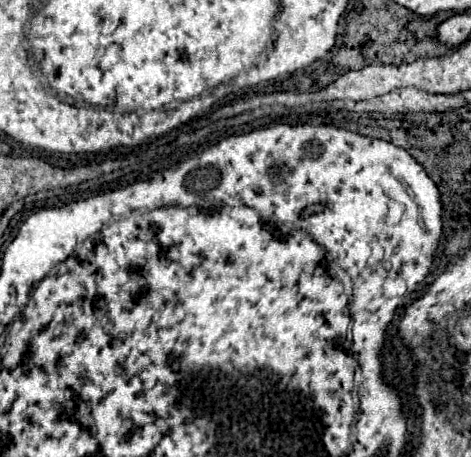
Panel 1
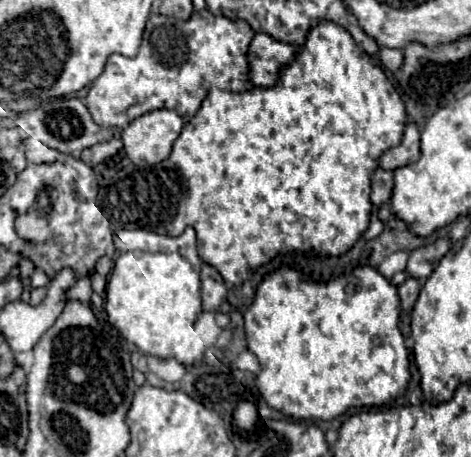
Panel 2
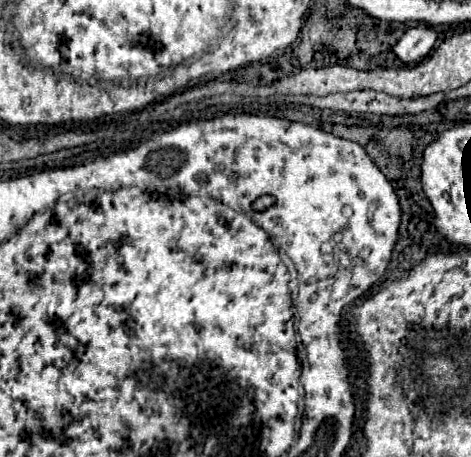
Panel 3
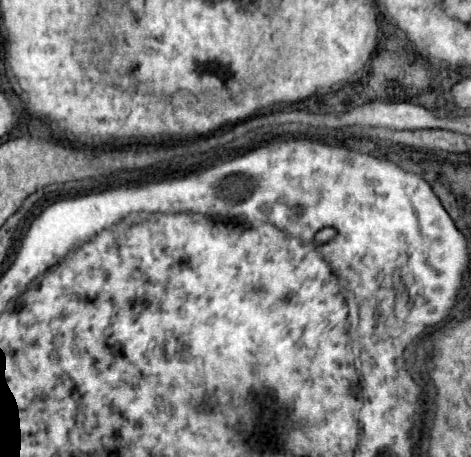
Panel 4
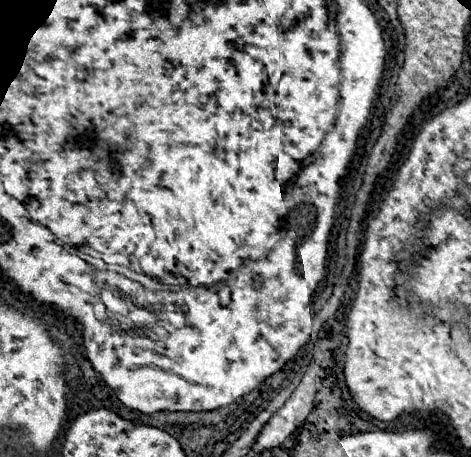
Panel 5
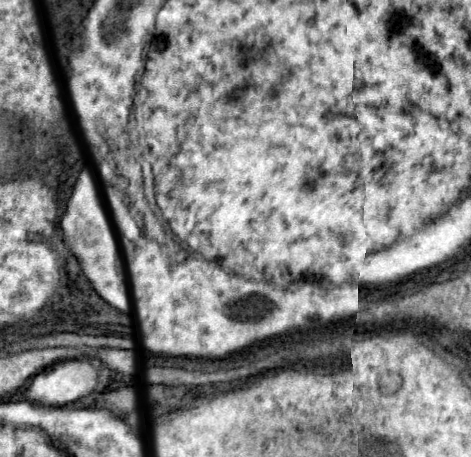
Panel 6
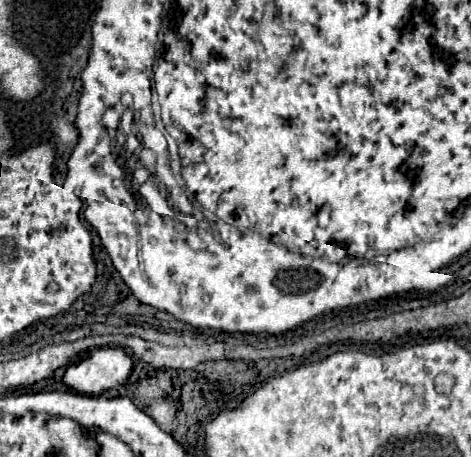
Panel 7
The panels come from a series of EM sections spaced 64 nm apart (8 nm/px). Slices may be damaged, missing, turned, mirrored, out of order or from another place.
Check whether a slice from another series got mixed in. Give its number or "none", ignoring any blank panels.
2

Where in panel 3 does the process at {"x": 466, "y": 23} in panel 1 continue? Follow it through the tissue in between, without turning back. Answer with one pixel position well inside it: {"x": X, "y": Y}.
{"x": 418, "y": 43}

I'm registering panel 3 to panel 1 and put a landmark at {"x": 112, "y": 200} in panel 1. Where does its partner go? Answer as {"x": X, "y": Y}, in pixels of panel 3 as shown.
{"x": 66, "y": 179}

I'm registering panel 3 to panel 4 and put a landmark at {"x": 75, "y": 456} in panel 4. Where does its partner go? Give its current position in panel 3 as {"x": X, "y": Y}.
{"x": 23, "y": 435}

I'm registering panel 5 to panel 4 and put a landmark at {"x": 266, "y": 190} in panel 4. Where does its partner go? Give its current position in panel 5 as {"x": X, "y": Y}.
{"x": 292, "y": 270}

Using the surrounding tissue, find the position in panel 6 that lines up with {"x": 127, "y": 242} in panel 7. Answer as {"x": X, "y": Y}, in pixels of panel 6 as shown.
{"x": 106, "y": 252}

